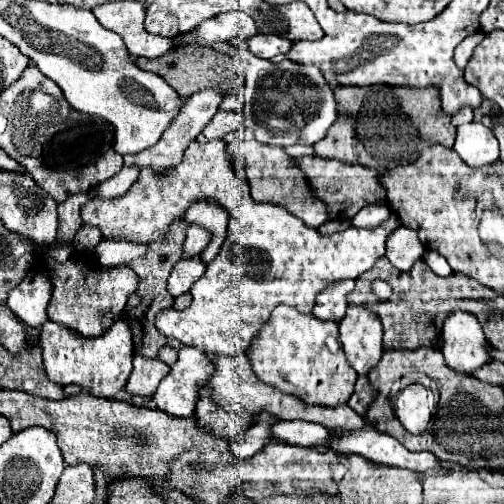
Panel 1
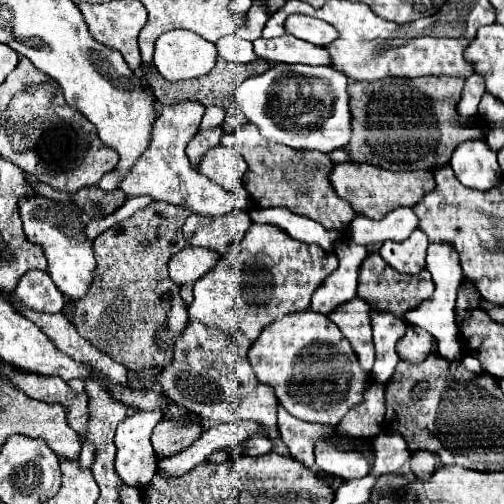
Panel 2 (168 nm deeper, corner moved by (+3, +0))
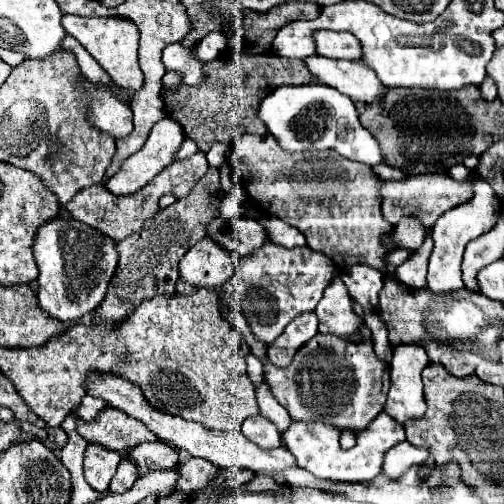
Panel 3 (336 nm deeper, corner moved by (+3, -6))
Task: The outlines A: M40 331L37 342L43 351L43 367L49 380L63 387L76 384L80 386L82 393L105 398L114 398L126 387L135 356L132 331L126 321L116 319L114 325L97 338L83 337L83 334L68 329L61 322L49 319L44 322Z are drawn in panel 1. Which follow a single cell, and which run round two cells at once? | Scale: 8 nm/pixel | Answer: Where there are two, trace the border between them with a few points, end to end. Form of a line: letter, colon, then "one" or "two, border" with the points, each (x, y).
A: one

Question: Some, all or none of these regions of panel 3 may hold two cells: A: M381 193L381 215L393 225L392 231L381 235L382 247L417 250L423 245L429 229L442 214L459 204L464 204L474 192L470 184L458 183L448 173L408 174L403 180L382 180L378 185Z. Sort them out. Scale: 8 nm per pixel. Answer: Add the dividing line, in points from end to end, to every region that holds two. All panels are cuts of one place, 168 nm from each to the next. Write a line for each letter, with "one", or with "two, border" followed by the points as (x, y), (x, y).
A: two, border (393, 225), (404, 215), (412, 213), (421, 220), (428, 230)

